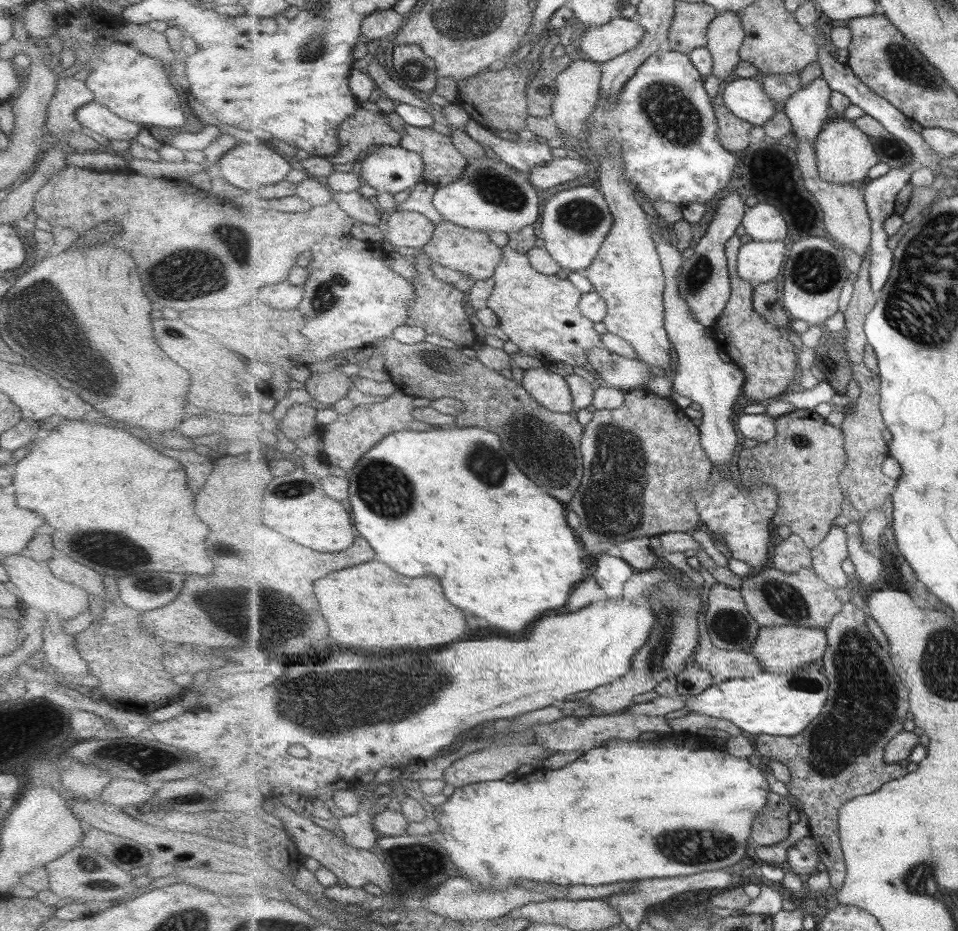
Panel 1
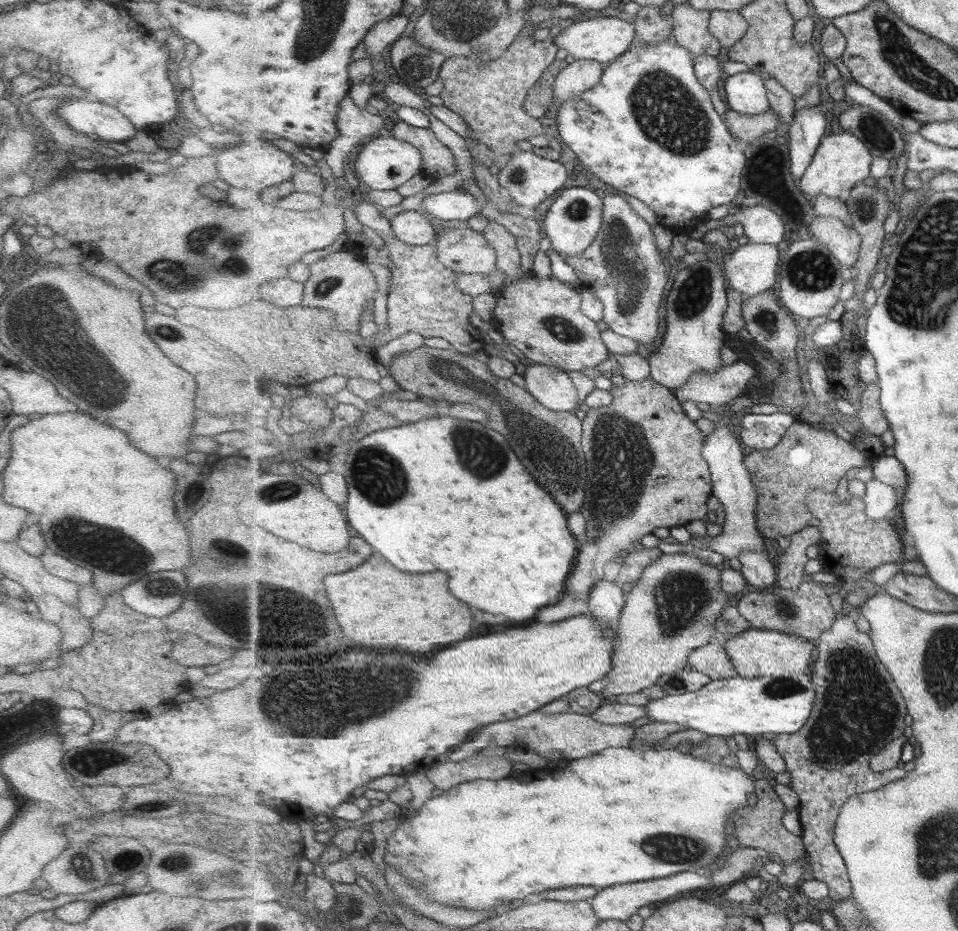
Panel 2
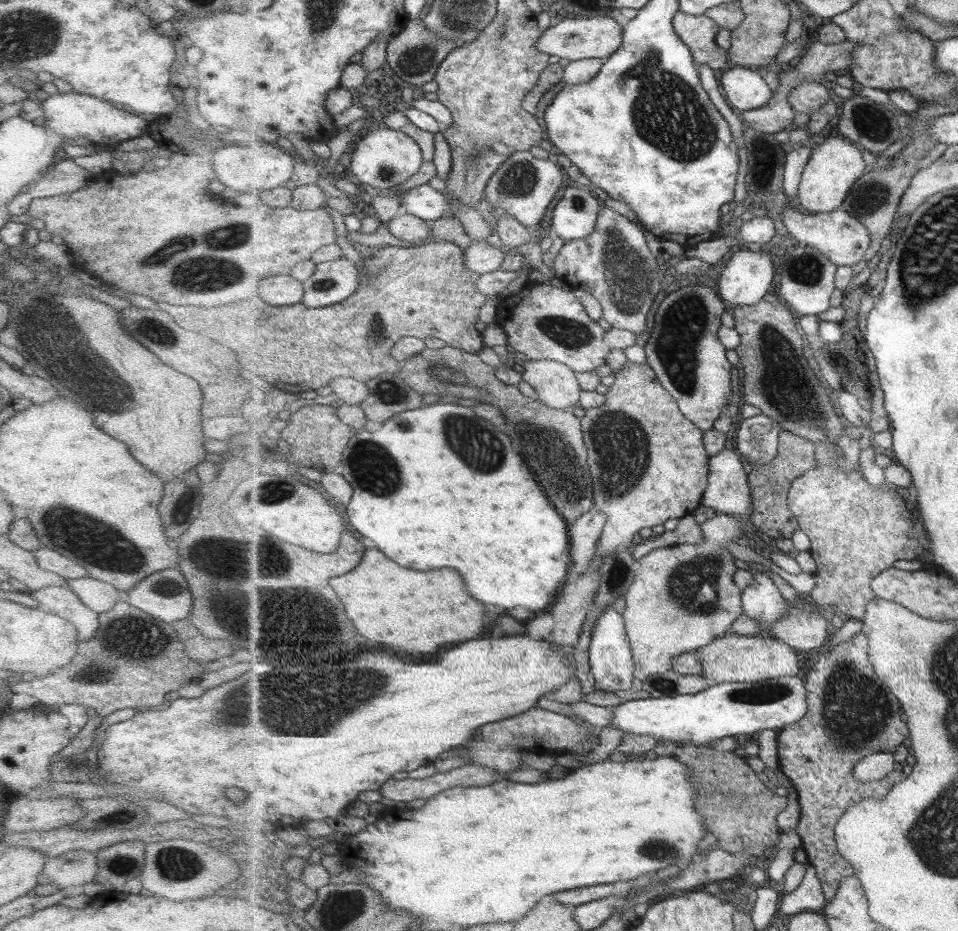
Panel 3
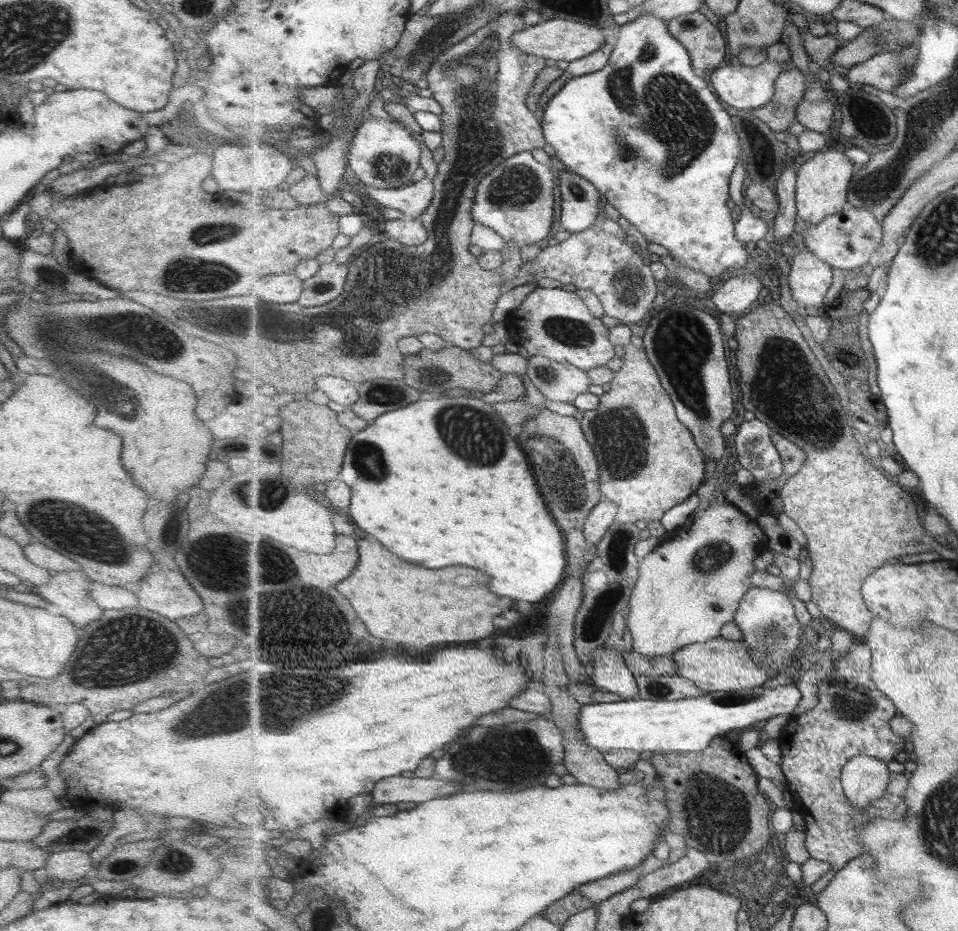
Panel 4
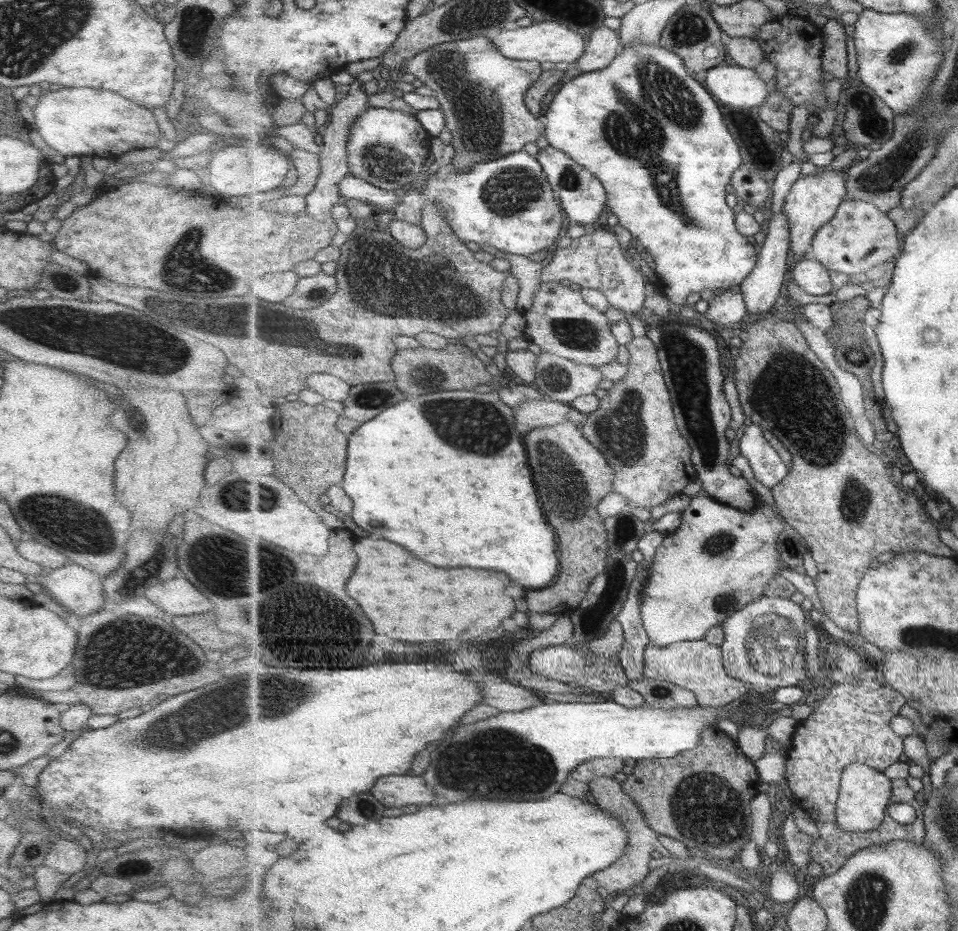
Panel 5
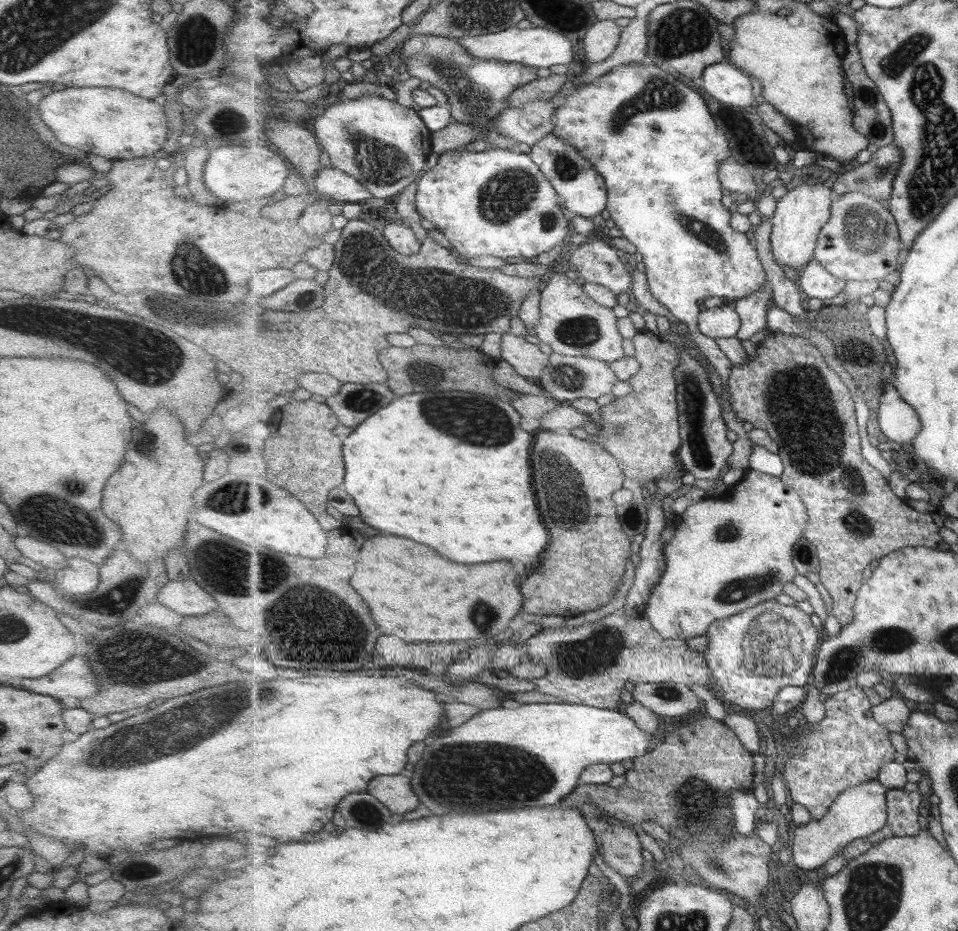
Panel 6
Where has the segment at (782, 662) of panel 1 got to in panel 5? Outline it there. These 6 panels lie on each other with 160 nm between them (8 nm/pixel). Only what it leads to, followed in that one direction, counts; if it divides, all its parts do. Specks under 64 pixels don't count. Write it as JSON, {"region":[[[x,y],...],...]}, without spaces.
{"region":[[[704,640],[681,641],[662,647],[651,641],[644,652],[644,676],[663,679],[687,688],[696,694],[700,706],[723,706],[745,696],[748,684],[737,680],[724,667],[722,645]]]}

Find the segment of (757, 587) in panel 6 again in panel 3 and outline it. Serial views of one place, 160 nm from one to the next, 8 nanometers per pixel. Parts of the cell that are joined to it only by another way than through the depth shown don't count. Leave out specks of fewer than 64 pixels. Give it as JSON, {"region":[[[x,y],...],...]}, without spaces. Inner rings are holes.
{"region":[[[788,430],[781,431],[778,454],[774,461],[769,465],[752,467],[749,475],[749,485],[753,488],[753,507],[755,507],[750,518],[759,532],[777,540],[791,538],[793,532],[800,529],[791,511],[792,508],[788,505],[789,490],[797,478],[805,476],[813,468],[817,468],[816,444]],[[712,513],[702,523],[705,542],[680,544],[654,550],[639,561],[636,579],[624,596],[626,607],[623,613],[626,629],[632,644],[632,655],[636,662],[638,684],[651,675],[672,670],[672,658],[680,654],[693,652],[711,644],[716,638],[727,635],[732,624],[744,614],[742,588],[737,586],[735,558],[726,547],[733,541],[745,539],[747,530],[743,522],[735,515]]]}

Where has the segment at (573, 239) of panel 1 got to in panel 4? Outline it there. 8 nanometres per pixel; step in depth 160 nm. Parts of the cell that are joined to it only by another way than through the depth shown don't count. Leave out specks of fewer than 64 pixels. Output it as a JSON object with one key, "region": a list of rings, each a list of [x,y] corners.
{"region":[[[550,157],[561,188],[561,228],[580,233],[602,217],[601,191],[583,175],[577,174],[559,157]]]}

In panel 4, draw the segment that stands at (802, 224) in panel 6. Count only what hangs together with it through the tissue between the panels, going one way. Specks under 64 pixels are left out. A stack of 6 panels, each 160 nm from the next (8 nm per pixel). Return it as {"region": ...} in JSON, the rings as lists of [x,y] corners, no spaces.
{"region":[[[837,149],[820,151],[798,168],[796,205],[798,216],[808,222],[807,226],[819,224],[828,216],[840,213],[848,206],[850,184],[857,169],[843,151]]]}

